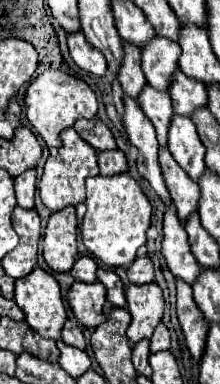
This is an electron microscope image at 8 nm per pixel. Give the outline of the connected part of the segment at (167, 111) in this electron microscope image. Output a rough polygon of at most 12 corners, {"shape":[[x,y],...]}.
{"shape":[[152,89],[140,91],[138,105],[152,121],[160,145],[168,141],[172,99]]}

